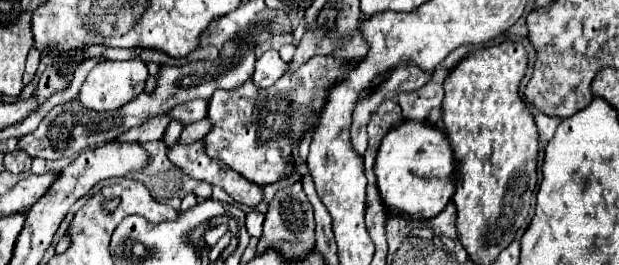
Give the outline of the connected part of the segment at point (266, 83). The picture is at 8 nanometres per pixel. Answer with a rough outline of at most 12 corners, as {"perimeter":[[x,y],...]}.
{"perimeter":[[277,50],[257,60],[253,84],[269,88],[285,74]]}

